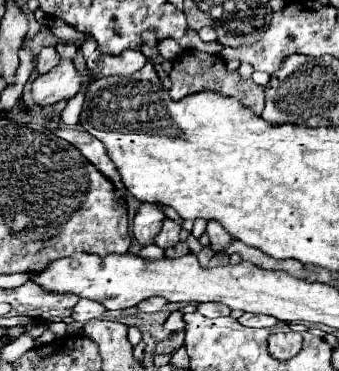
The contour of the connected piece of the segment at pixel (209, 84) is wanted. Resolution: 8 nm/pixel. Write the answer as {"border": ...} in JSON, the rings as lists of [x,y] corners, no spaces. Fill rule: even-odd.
{"border":[[[186,50],[178,60],[174,60],[174,68],[170,72],[172,88],[170,88],[170,98],[172,100],[182,100],[188,94],[196,94],[202,90],[218,92],[222,96],[234,96],[240,100],[246,108],[250,108],[256,116],[262,114],[264,108],[264,86],[256,86],[252,80],[242,80],[238,72],[228,72],[224,66],[224,60],[212,54],[204,54],[198,50]]]}

